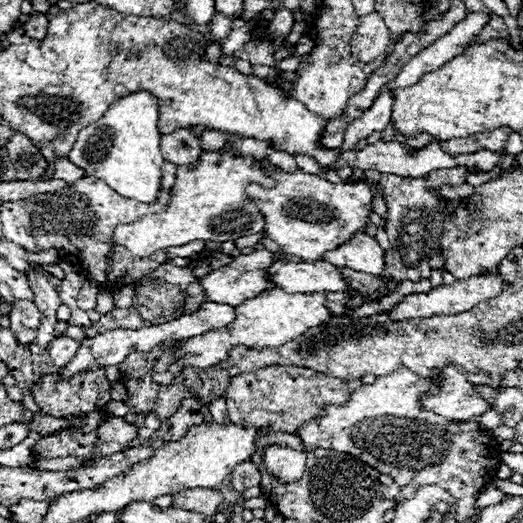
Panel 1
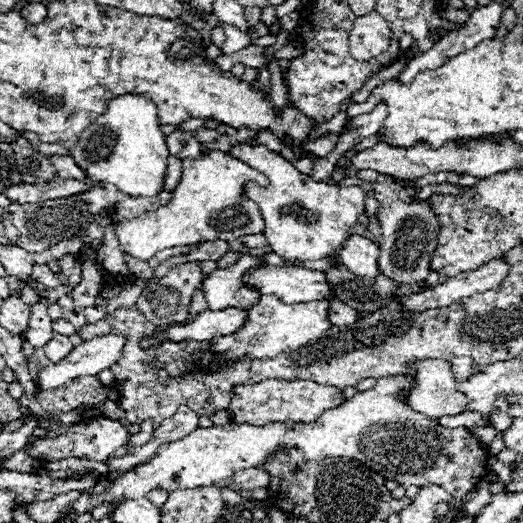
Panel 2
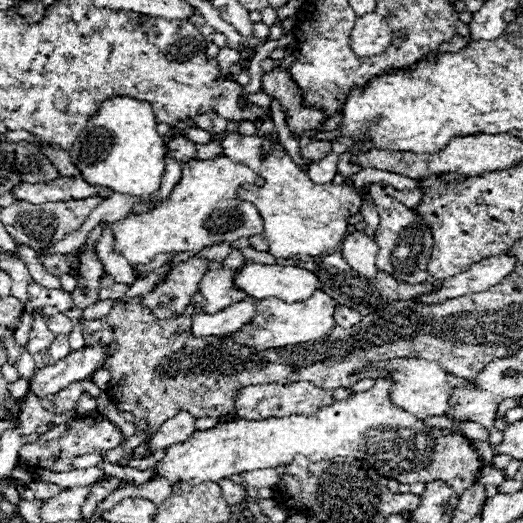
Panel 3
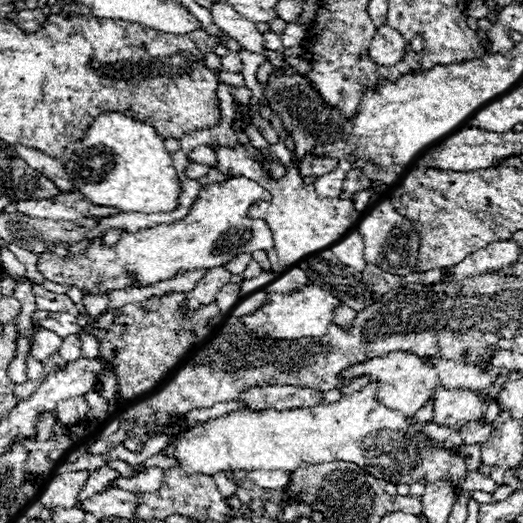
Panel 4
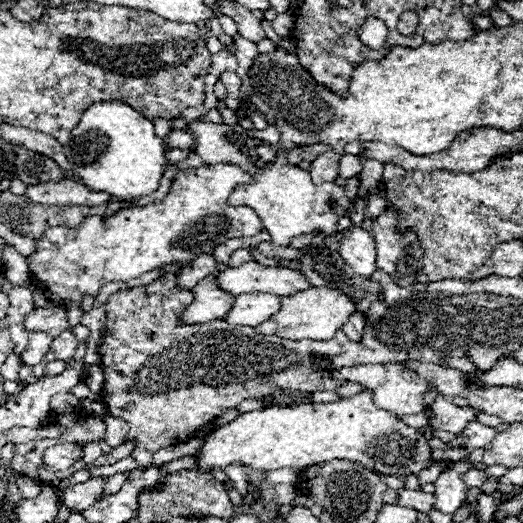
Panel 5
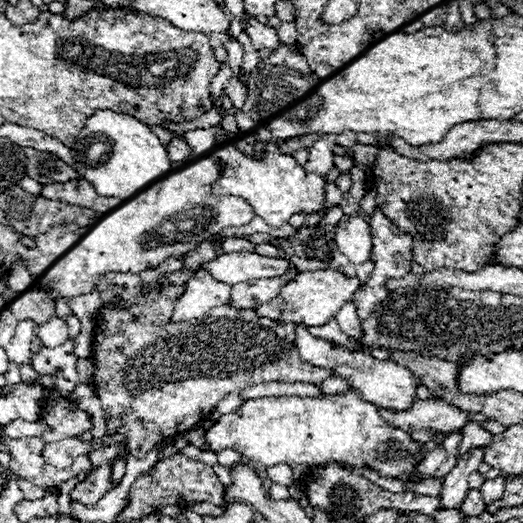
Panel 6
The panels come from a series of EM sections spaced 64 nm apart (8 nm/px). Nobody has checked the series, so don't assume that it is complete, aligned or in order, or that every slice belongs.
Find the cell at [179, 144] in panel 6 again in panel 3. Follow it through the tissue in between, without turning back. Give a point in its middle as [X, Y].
[198, 136]

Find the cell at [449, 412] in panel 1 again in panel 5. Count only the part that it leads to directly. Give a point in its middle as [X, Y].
[395, 387]

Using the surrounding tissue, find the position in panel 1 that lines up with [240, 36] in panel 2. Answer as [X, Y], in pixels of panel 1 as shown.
[243, 31]

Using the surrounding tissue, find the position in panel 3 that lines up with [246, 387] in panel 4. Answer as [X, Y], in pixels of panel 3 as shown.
[250, 393]

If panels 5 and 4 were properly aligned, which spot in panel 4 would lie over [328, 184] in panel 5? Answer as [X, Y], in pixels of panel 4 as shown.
[333, 199]

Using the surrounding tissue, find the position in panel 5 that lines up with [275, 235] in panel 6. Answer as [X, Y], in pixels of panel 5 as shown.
[281, 247]

